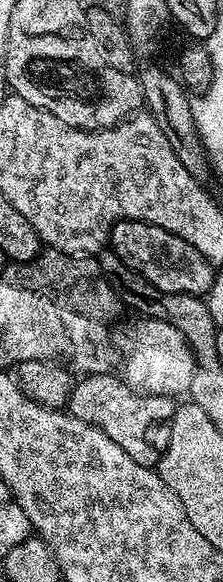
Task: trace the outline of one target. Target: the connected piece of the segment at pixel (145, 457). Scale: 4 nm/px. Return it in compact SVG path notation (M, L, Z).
M95 373L84 381L76 380L69 398L71 416L90 425L96 425L102 433L109 435L129 459L151 467L157 461L155 445L162 446L169 432L168 422L175 416L176 402L170 397L152 397L136 393L130 385L121 383L118 376Z

